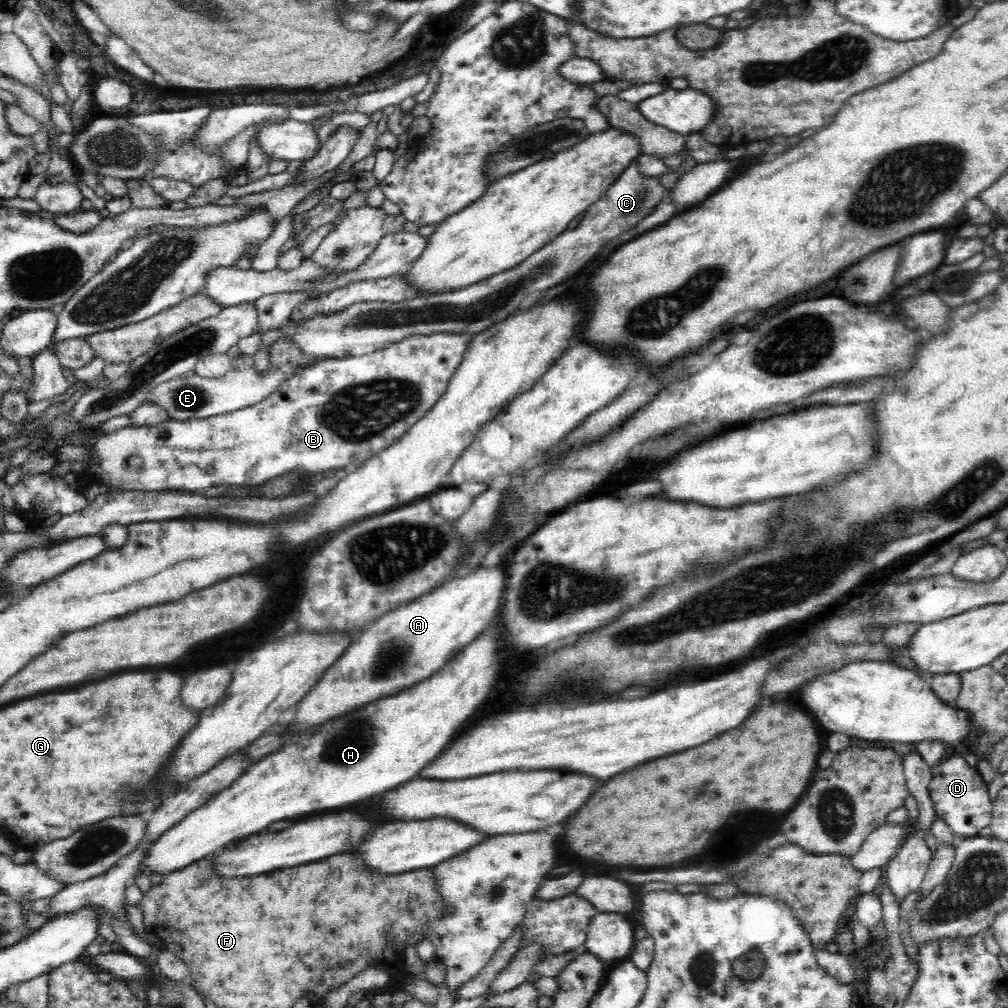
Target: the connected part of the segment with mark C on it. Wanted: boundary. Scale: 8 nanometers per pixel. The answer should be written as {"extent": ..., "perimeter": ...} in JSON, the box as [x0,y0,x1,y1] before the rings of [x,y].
{"extent":[282,157,666,359],"perimeter":[[[638,157],[631,158],[622,174],[586,209],[583,221],[576,228],[564,231],[516,268],[448,294],[414,297],[397,303],[358,302],[344,312],[336,312],[332,316],[315,316],[300,325],[288,320],[282,326],[287,327],[282,337],[292,339],[308,359],[339,359],[362,351],[384,349],[410,336],[480,334],[488,326],[510,319],[512,314],[544,290],[576,274],[594,256],[608,256],[614,250],[614,246],[610,244],[628,230],[634,230],[642,220],[646,220],[656,210],[656,206],[663,202],[666,190],[658,177],[646,176],[640,172]]]}

